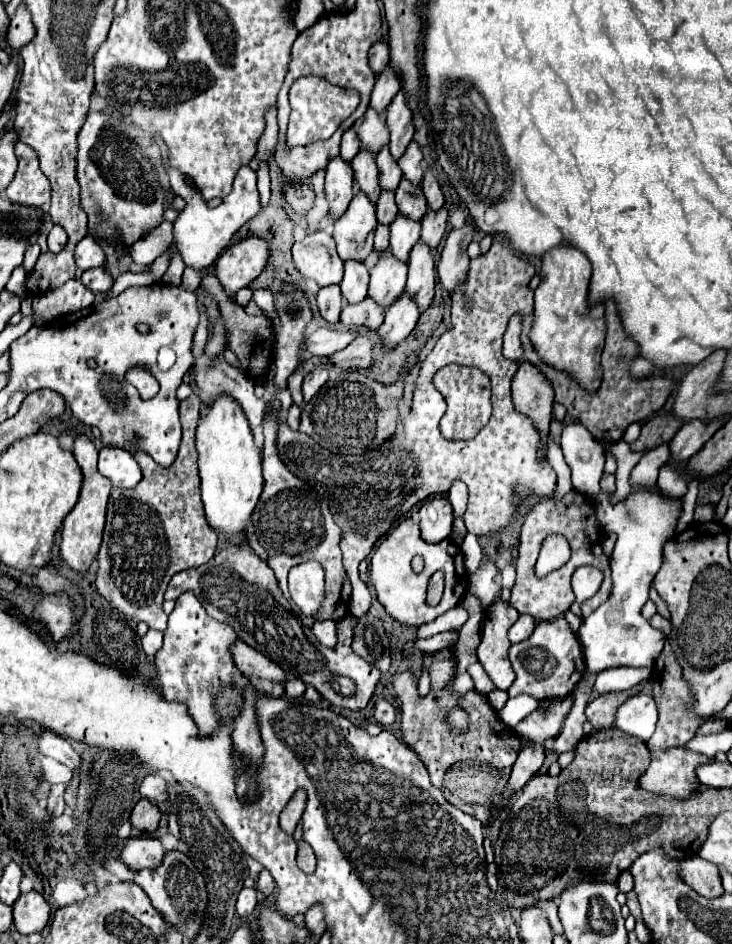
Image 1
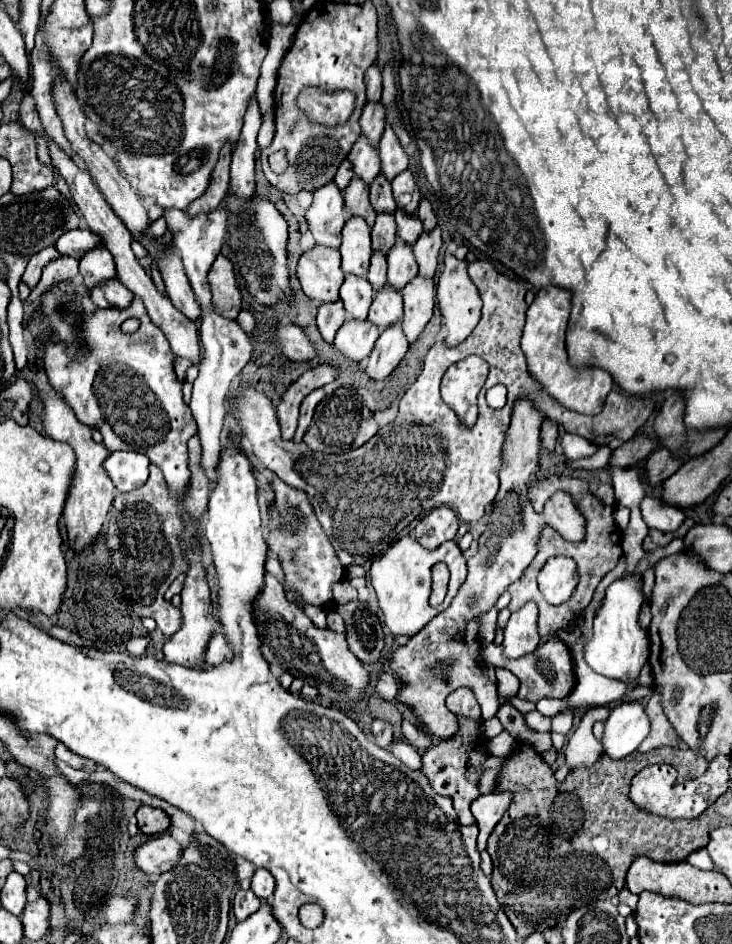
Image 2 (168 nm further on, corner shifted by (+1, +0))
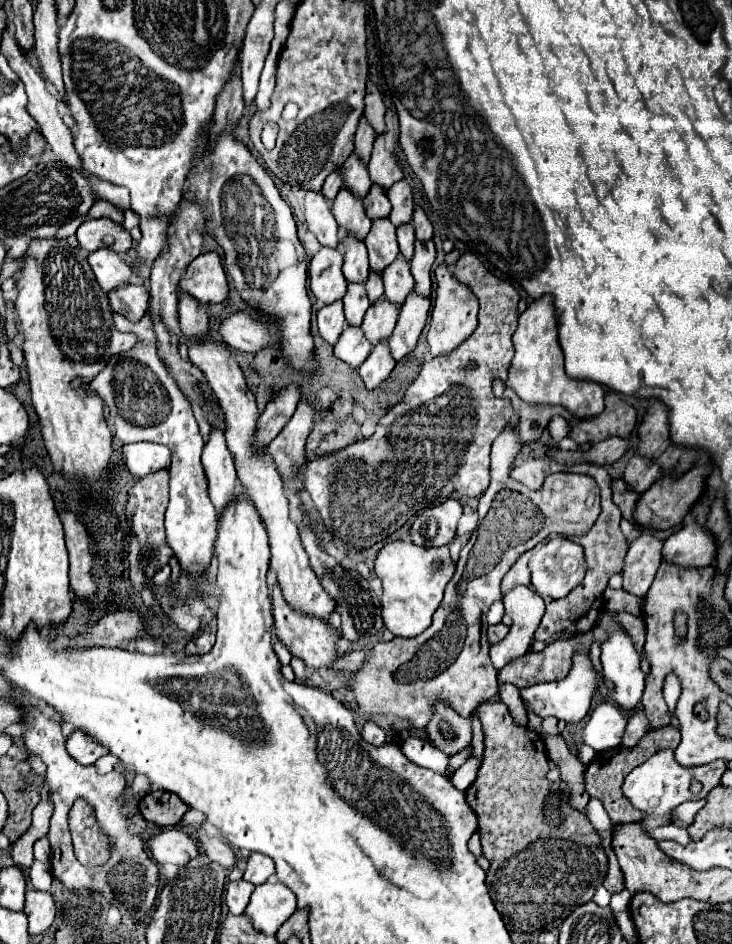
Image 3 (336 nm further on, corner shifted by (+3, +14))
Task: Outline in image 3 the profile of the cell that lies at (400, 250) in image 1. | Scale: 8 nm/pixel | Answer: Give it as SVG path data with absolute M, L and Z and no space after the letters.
M397 256L393 264L389 264L383 270L383 282L385 282L385 298L391 302L403 304L405 296L413 290L415 280L411 276L409 260L403 256Z

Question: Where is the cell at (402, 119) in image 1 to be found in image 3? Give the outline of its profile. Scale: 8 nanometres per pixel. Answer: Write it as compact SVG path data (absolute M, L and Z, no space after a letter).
M385 132L377 136L375 146L373 146L373 154L371 154L371 160L369 160L367 168L369 168L371 182L379 184L379 186L383 186L387 190L391 184L395 184L397 180L403 178L403 172L397 166L397 160L395 160L393 152L389 152L385 148L383 140L385 140Z

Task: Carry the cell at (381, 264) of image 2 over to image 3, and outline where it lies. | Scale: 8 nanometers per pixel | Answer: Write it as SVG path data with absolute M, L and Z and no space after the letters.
M369 270L369 278L365 282L365 288L367 288L367 296L371 302L375 302L383 296L383 280L375 270Z

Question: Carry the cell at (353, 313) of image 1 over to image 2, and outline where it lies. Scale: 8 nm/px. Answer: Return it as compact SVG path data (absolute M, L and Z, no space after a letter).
M347 320L341 330L335 336L333 346L347 356L351 362L361 364L373 350L375 340L379 338L379 330L375 324L371 324L369 320L357 322L357 320Z

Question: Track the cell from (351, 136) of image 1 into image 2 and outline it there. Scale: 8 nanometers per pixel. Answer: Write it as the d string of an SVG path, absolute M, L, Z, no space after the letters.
M345 160L345 162L339 166L337 176L333 178L333 182L335 182L335 186L339 186L339 190L343 192L343 190L347 188L347 184L351 182L351 178L353 178L353 170L351 170L351 164Z

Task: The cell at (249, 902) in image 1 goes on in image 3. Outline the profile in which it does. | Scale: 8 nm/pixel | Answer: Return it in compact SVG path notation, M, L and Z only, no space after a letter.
M237 880L237 882L229 882L227 890L225 890L225 902L229 906L231 914L243 914L245 906L249 904L251 892L255 890L253 884L249 884L247 880Z

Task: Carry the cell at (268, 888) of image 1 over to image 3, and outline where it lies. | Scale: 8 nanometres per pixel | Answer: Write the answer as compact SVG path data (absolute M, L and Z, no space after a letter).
M251 854L247 860L245 880L251 884L265 884L275 874L275 862L265 854Z

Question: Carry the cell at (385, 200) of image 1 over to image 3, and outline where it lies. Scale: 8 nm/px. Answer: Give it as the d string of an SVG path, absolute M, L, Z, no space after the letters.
M377 218L373 220L373 226L365 238L365 246L369 250L369 266L375 272L383 272L387 264L391 264L397 254L397 238L395 238L395 226L389 218Z

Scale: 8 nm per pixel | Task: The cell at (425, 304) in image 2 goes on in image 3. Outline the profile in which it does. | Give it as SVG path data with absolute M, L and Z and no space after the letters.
M415 290L405 298L397 326L389 338L391 354L395 360L405 358L415 348L417 338L419 338L419 334L427 322L429 306L431 306L431 298L421 296L421 294L417 296Z

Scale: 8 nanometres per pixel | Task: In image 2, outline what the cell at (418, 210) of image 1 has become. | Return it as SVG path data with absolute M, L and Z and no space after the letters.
M401 210L395 212L395 220L397 220L397 234L399 238L413 246L417 242L417 236L423 232L423 224L417 216L409 216L409 214L403 214Z

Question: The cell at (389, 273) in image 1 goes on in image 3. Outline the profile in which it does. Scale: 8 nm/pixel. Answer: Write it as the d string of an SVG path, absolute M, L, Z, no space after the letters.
M383 298L373 302L371 308L367 310L365 318L363 318L363 324L361 324L367 340L371 344L377 344L379 340L389 338L389 334L395 328L397 316L399 316L399 306L397 304L393 304L389 300L383 300Z

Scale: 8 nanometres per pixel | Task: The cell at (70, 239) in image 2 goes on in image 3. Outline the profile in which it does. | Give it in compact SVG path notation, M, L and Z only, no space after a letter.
M109 218L85 220L75 232L79 246L93 252L97 248L113 248L115 252L127 252L131 248L129 232Z

